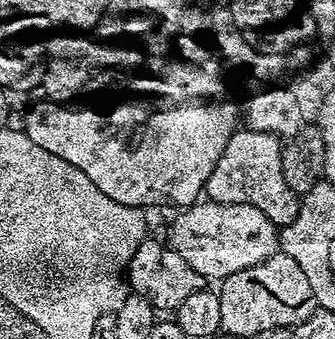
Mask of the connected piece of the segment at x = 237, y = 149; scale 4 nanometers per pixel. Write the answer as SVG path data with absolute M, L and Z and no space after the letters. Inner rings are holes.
M249 127L237 128L220 153L220 157L214 163L212 174L204 182L203 192L217 205L253 205L261 209L270 218L273 225L277 227L287 225L294 216L294 210L298 205L298 197L283 179L280 170L281 146L281 138L274 134L263 133Z

